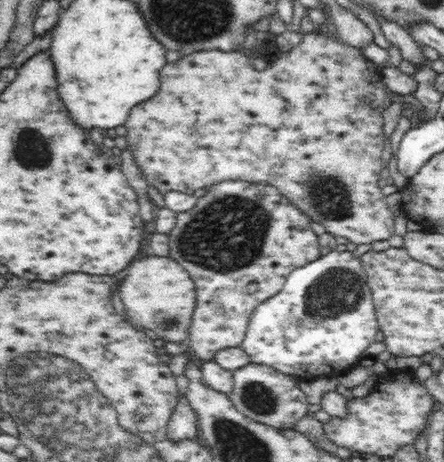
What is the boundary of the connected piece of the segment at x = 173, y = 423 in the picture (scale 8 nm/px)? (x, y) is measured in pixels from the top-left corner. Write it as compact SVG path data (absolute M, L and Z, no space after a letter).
M186 395L178 397L178 404L167 423L167 437L172 442L195 440L198 432L198 417L190 406Z

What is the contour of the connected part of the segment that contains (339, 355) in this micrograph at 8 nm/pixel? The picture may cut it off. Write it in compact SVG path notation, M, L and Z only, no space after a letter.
M351 248L334 249L326 255L320 255L318 260L306 263L304 267L295 268L287 276L283 287L251 312L241 348L252 363L268 365L303 380L322 375L337 377L362 363L364 352L376 342L379 328L375 310L361 259L351 253Z

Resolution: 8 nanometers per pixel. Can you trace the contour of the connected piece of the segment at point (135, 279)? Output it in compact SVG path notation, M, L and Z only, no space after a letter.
M146 256L132 261L119 286L119 295L130 320L141 328L150 328L165 342L186 343L191 316L196 304L196 289L188 271L169 257Z

